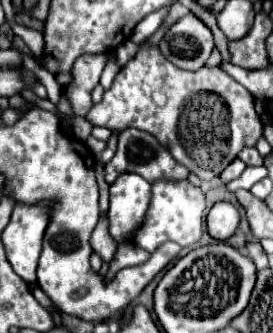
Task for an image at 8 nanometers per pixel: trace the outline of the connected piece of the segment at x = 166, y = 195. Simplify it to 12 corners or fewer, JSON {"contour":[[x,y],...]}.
{"contour":[[188,180],[154,182],[134,242],[154,252],[202,236],[206,201]]}

